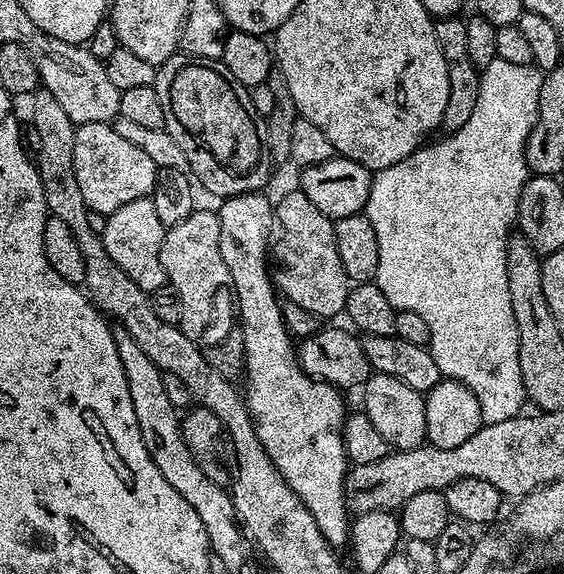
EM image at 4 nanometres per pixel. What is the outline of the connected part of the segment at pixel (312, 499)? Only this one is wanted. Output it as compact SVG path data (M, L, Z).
M264 193L240 194L226 198L220 203L221 210L216 211L219 220L219 252L227 272L231 272L235 306L239 311L239 327L243 332L245 345L245 369L243 373L243 397L245 407L253 418L253 427L275 468L281 473L299 500L311 512L329 545L334 548L344 547L349 541L351 511L345 501L345 475L351 469L351 463L345 455L343 428L347 417L342 391L338 387L312 378L303 367L295 339L285 324L285 311L282 299L275 289L271 277L271 235L275 230L275 206L265 199Z

